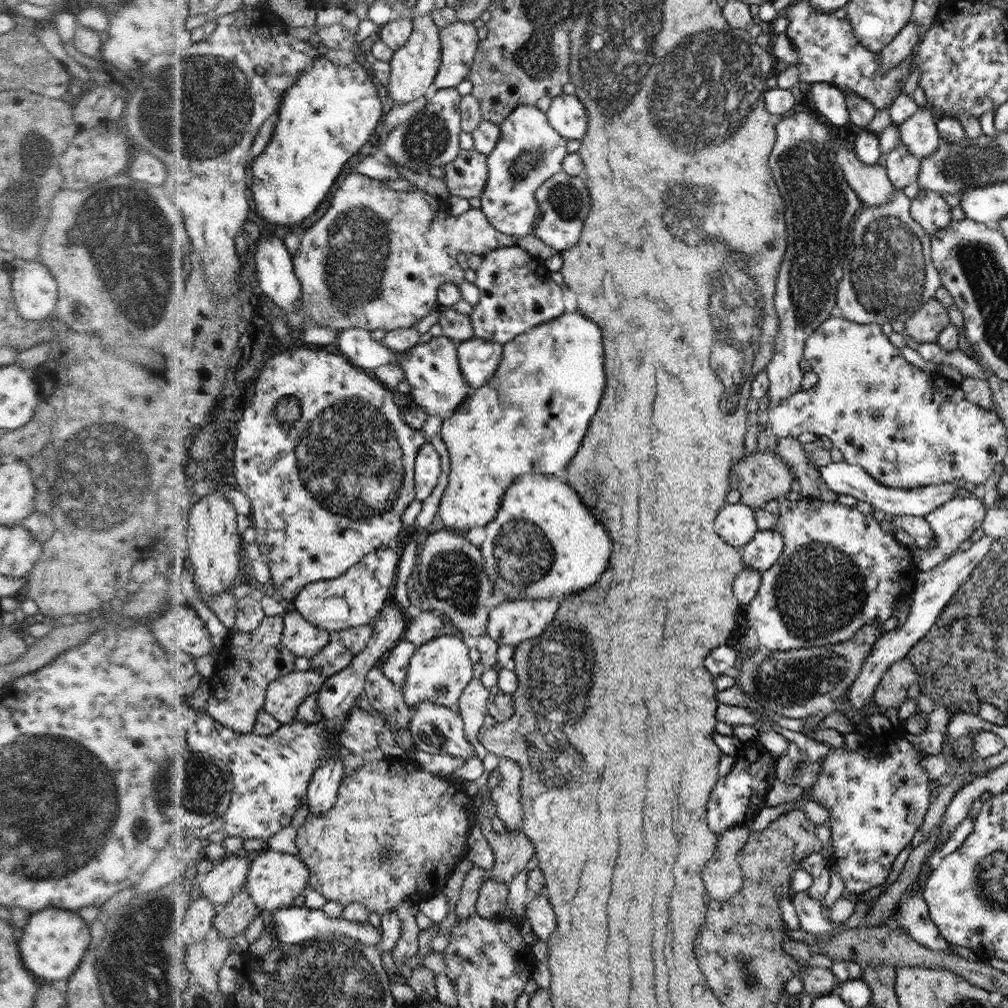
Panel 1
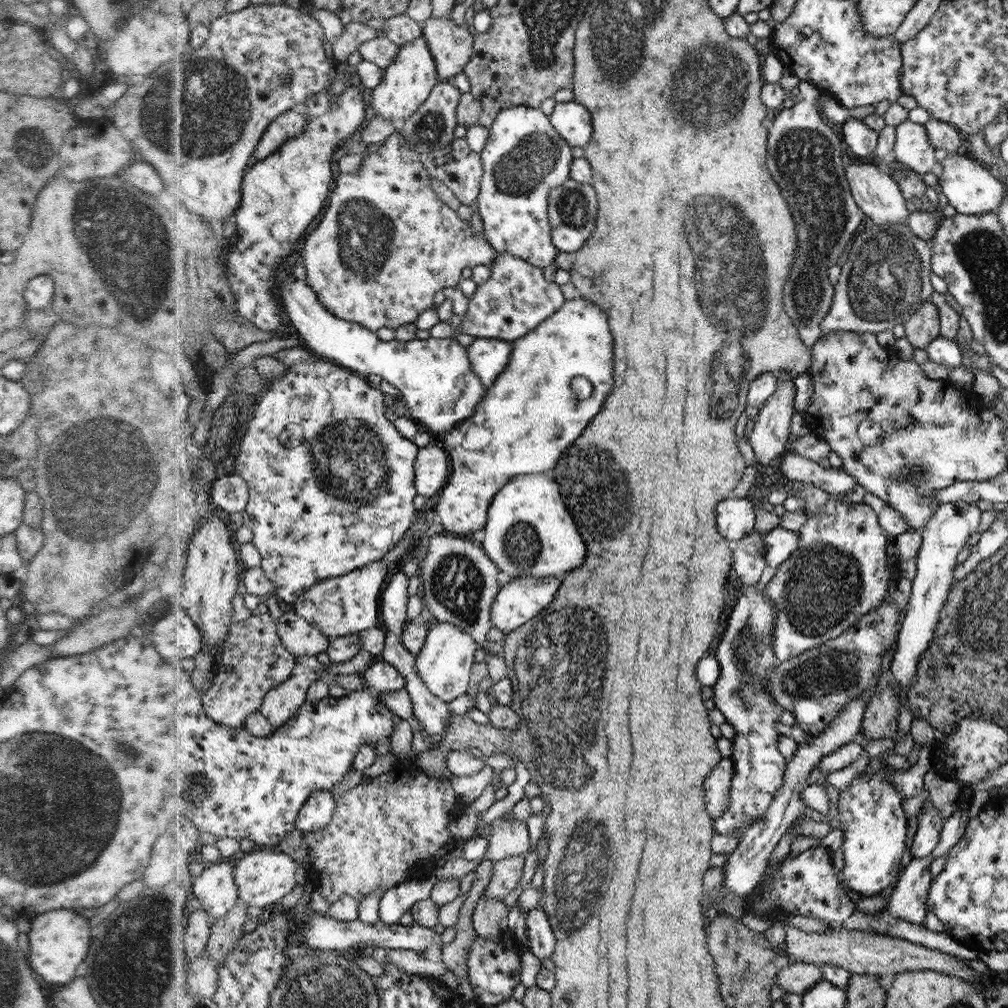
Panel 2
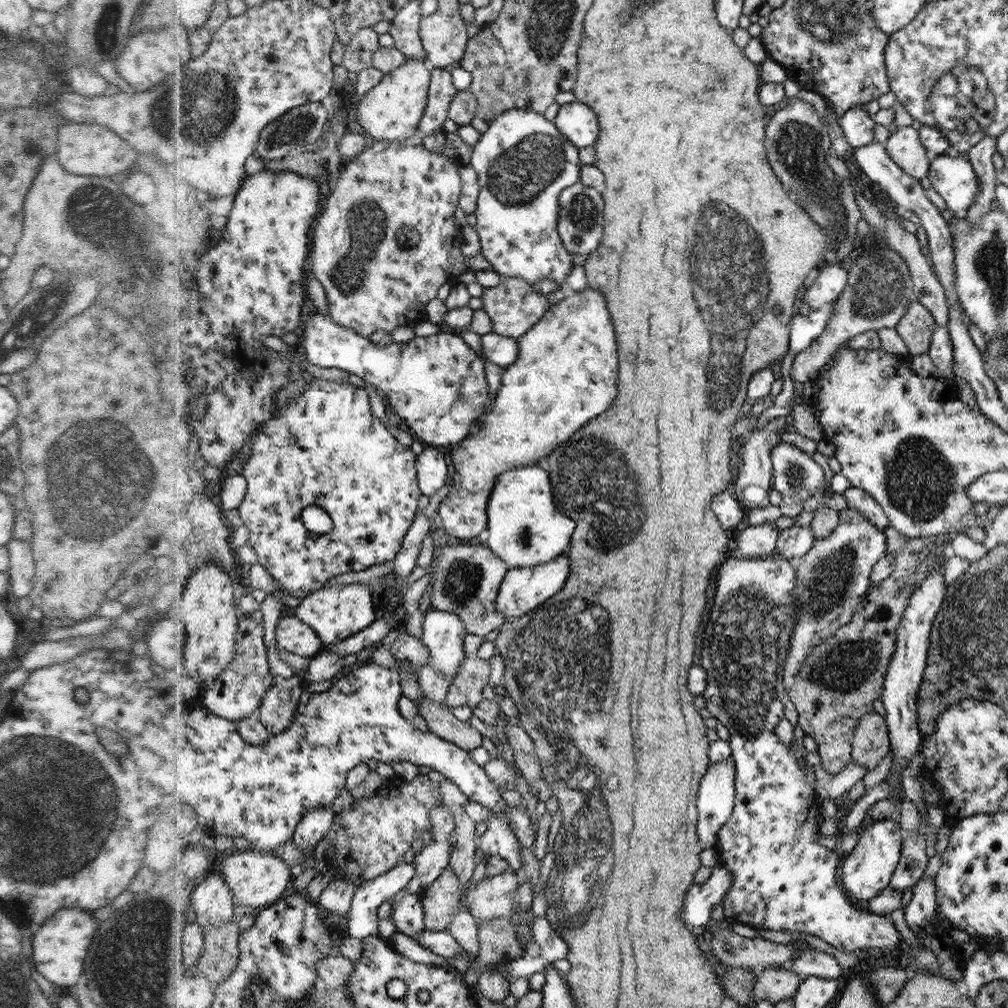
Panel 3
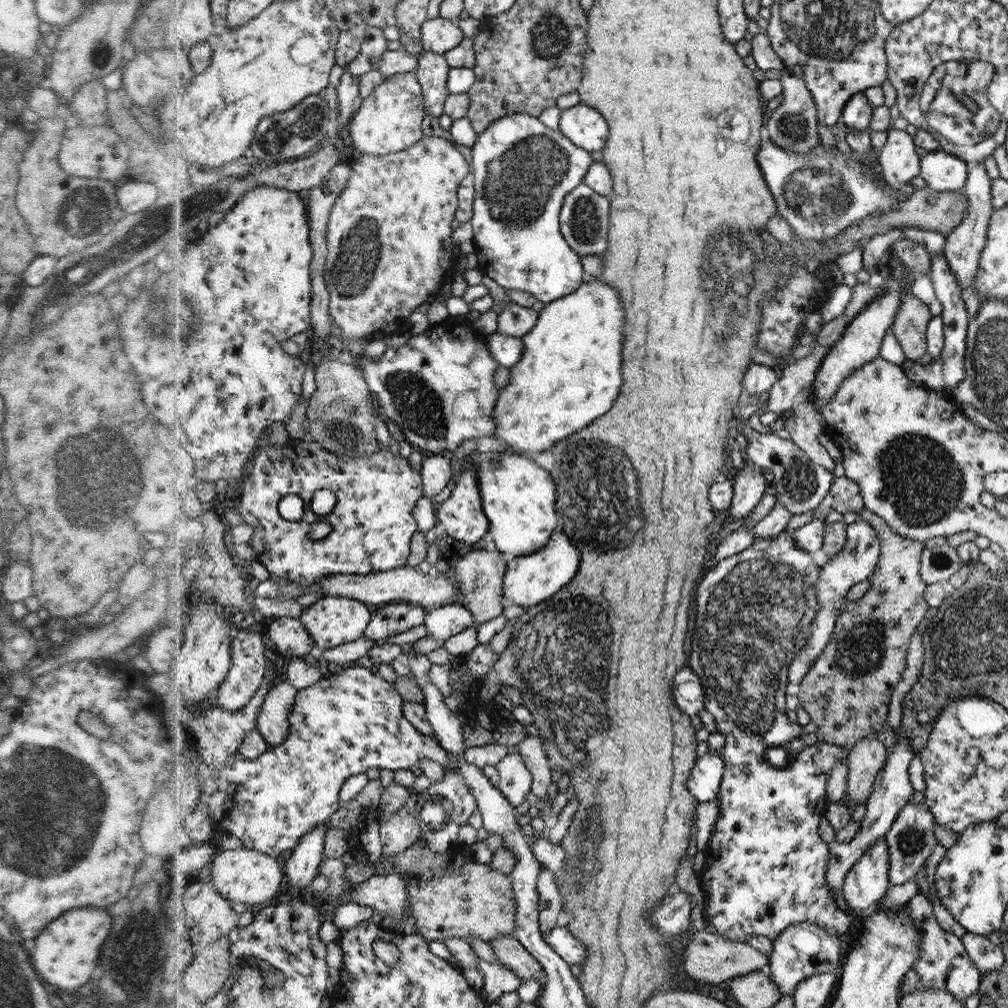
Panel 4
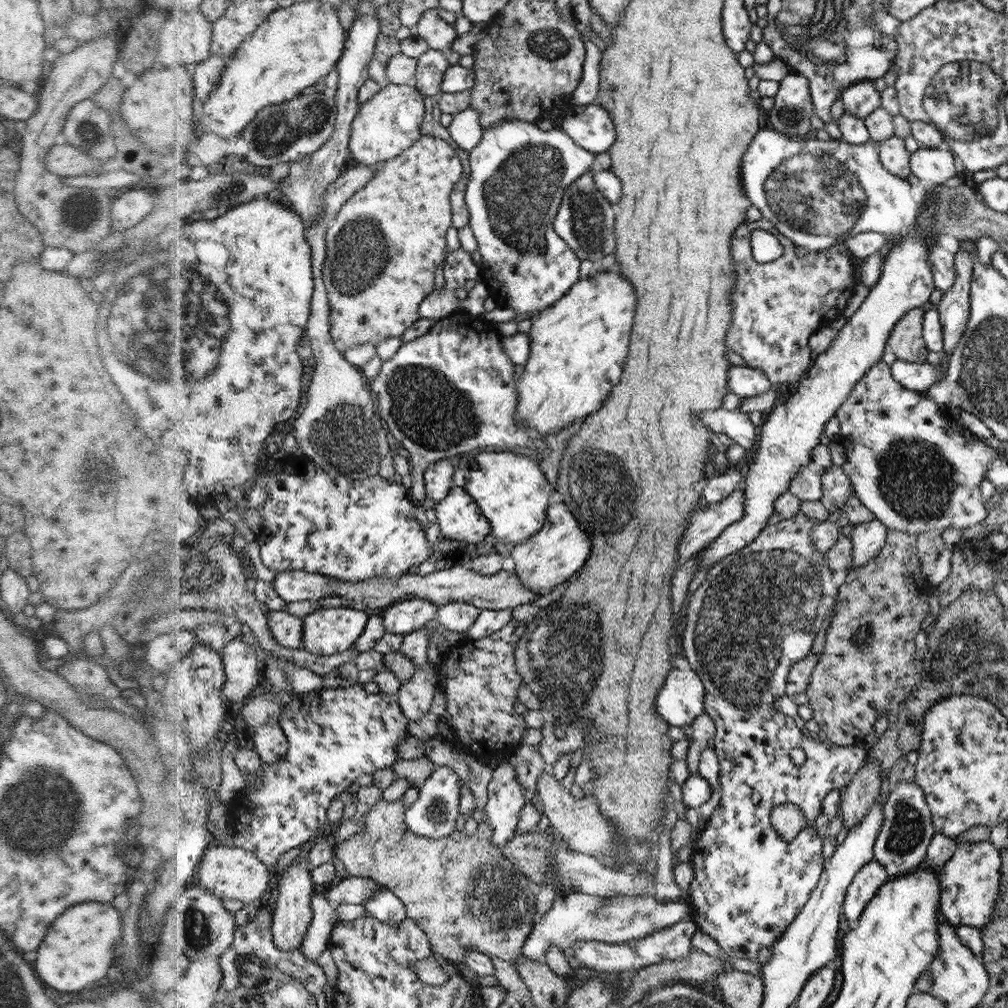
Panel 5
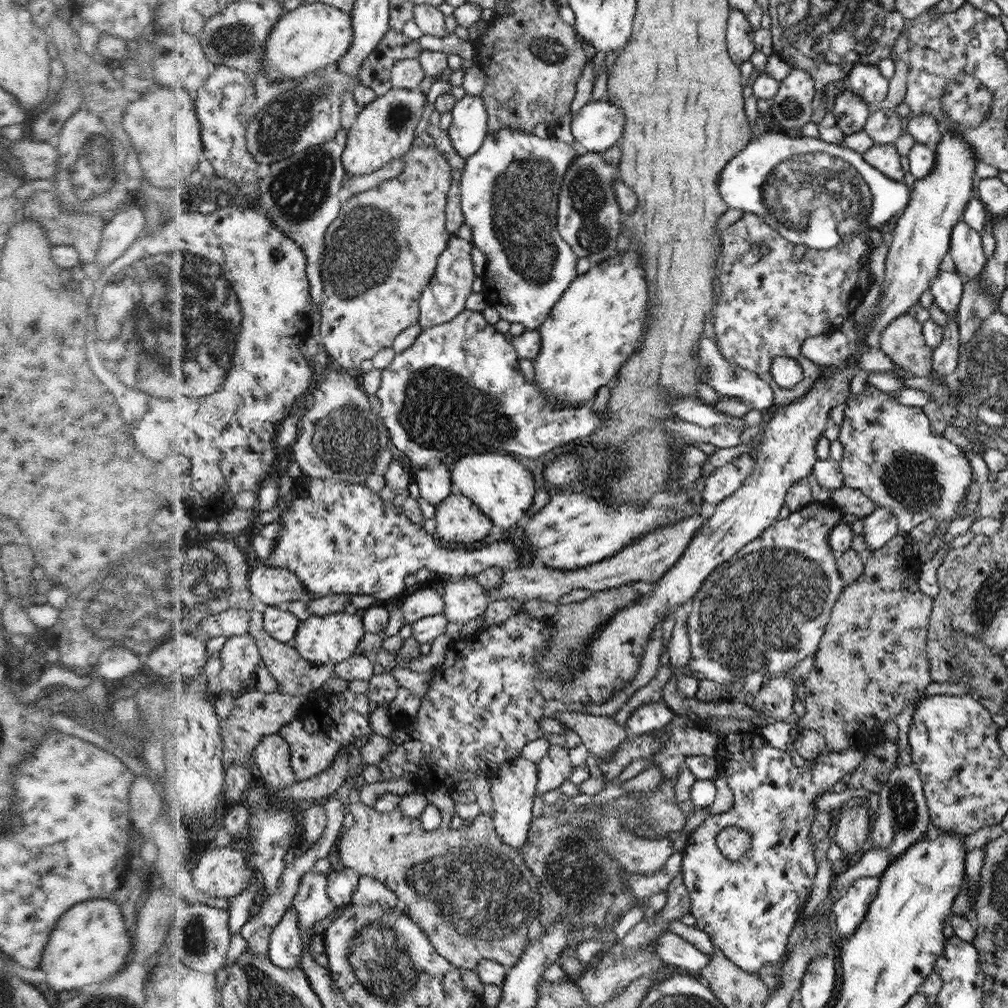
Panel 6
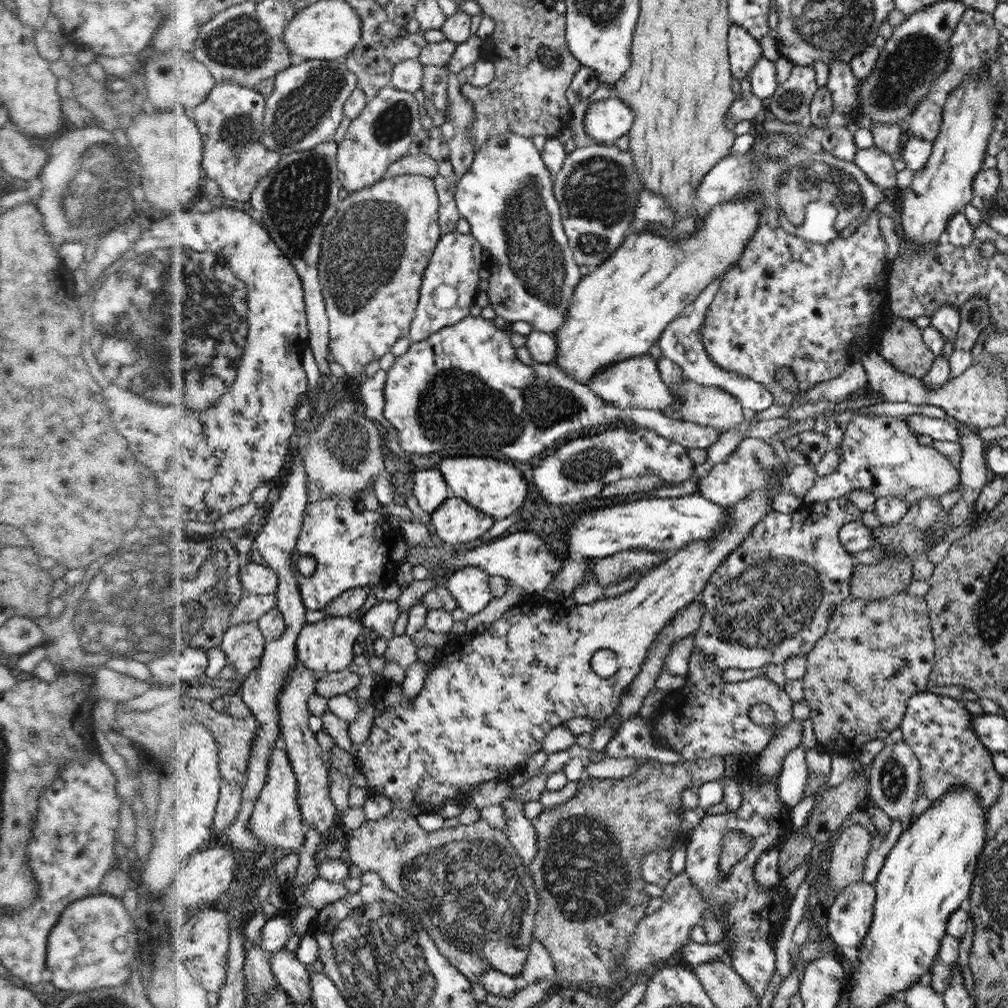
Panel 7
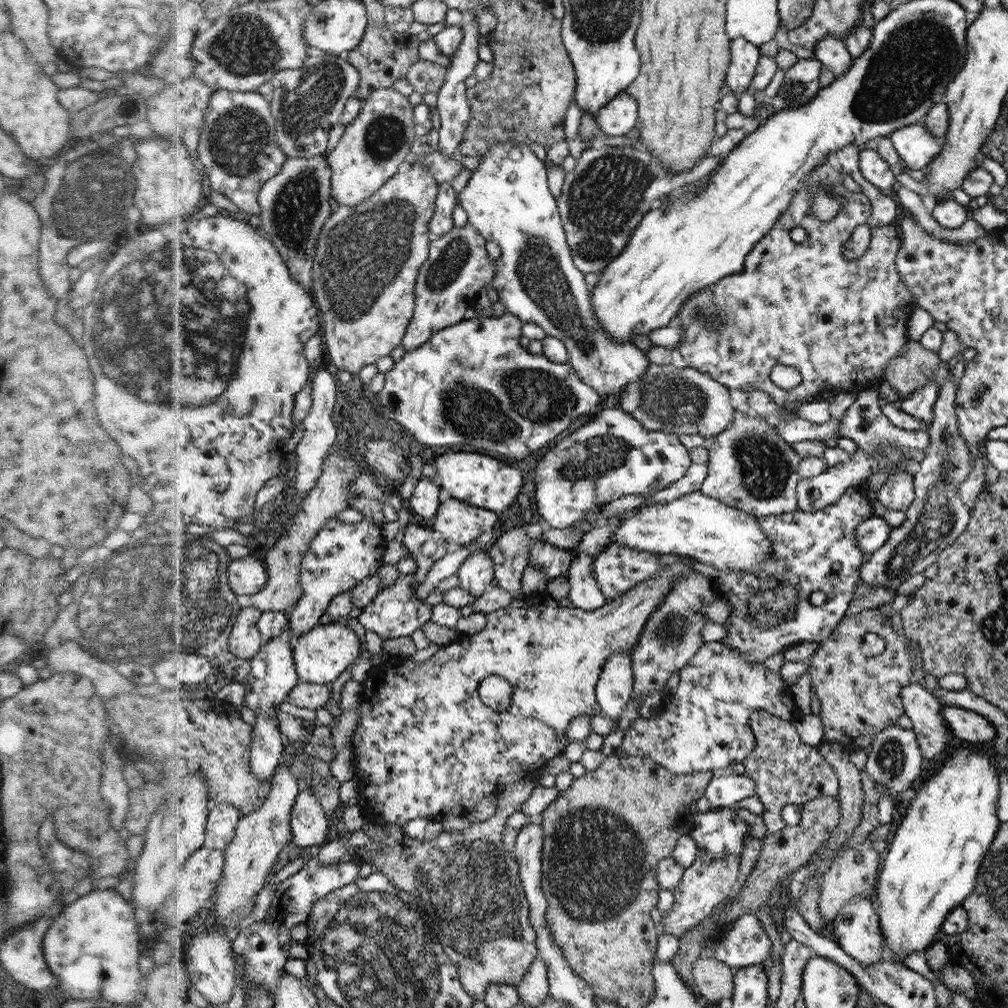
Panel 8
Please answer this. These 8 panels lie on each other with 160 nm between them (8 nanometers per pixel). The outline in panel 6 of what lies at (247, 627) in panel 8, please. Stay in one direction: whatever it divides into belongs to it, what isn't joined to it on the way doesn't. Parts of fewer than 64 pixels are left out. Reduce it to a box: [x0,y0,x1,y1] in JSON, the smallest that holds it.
[220,634,262,695]

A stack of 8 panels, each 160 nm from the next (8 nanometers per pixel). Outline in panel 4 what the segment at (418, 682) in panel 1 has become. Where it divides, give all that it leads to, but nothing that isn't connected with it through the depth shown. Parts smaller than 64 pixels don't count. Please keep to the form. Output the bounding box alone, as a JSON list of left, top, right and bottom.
[423,602,475,642]

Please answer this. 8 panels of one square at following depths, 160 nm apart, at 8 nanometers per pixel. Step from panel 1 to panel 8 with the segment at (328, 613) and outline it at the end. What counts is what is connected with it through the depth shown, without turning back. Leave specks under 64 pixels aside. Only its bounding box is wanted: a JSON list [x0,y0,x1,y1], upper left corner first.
[295,622,362,684]

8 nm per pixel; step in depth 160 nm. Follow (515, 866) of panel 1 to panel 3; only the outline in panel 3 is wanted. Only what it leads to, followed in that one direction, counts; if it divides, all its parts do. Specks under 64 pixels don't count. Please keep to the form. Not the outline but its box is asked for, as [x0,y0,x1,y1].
[422,865,518,932]

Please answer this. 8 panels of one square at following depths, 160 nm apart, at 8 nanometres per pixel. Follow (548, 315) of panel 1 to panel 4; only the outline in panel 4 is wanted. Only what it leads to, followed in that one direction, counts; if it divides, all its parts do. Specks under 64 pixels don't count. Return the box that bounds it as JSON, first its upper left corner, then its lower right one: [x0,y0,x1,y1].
[497,301,539,337]

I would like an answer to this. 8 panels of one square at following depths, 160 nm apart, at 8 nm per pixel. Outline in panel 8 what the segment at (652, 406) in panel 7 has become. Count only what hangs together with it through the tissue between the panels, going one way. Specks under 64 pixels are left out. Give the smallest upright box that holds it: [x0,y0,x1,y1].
[457,142,652,398]

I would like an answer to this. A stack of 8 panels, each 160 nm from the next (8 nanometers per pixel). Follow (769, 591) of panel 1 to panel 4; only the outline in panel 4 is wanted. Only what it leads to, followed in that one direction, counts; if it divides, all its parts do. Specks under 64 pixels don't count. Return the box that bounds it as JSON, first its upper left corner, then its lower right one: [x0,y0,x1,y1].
[788,520,882,684]

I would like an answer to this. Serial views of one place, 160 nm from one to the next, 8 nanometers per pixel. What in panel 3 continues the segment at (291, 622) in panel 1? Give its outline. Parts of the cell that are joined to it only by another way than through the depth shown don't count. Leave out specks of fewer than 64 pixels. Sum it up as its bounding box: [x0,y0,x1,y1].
[277,614,325,656]

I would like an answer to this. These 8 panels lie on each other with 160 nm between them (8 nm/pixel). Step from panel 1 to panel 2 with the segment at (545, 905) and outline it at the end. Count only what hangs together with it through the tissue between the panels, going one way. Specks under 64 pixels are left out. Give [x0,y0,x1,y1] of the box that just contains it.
[526,904,556,960]

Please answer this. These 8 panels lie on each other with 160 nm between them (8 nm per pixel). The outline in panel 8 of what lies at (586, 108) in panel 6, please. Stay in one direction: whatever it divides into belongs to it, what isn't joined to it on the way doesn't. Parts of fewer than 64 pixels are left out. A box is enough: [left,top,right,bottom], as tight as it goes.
[595,92,638,136]

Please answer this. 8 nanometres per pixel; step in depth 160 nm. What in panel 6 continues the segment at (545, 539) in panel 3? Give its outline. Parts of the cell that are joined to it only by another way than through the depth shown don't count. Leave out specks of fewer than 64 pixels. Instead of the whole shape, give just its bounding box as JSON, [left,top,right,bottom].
[450,454,536,531]

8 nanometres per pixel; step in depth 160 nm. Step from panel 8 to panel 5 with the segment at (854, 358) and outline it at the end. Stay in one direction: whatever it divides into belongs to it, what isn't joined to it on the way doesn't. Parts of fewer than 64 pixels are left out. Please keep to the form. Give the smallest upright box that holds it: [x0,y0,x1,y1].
[727,219,857,390]

